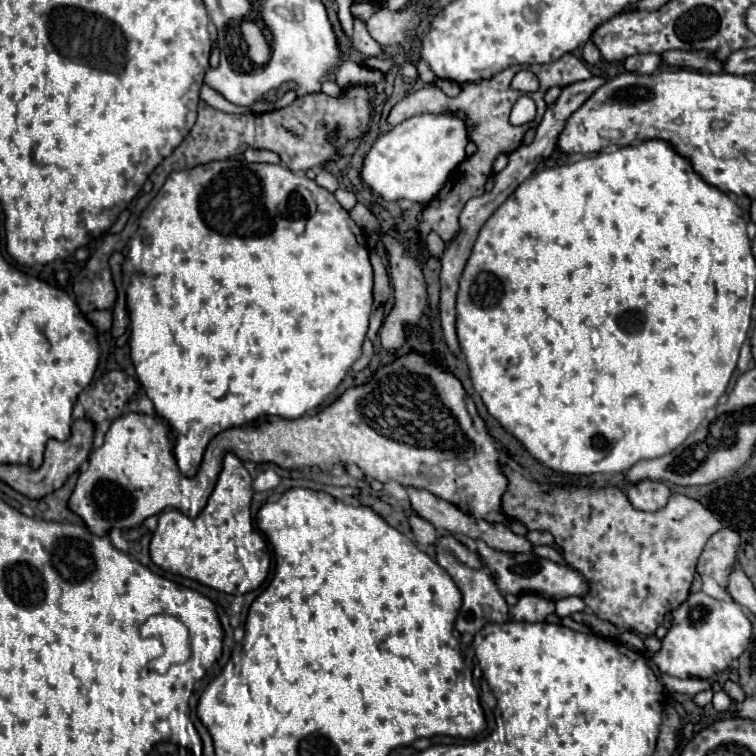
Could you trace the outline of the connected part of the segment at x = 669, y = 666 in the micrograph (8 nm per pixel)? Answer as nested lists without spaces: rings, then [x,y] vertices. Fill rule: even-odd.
[[[694,592],[674,612],[668,634],[662,638],[658,652],[646,652],[662,674],[676,678],[712,678],[716,672],[728,668],[750,642],[752,624],[736,602],[722,602],[704,592]]]

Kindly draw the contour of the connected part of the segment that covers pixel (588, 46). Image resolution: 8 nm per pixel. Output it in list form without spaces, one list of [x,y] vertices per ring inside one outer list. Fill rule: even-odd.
[[[588,40],[586,44],[584,44],[584,50],[582,50],[582,56],[584,56],[584,60],[588,62],[588,64],[598,64],[600,62],[600,52],[598,52],[598,48],[594,46],[594,42],[592,40]]]

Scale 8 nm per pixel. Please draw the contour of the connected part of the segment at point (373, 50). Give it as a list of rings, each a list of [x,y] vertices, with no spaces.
[[[356,18],[354,20],[354,46],[366,54],[366,56],[382,56],[384,54],[384,46],[380,46],[368,32],[366,22]]]

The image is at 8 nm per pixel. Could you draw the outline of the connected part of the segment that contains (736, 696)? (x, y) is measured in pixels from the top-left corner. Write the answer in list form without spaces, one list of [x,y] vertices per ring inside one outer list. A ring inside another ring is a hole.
[[[728,680],[726,684],[724,684],[724,692],[732,698],[732,700],[736,700],[736,702],[742,702],[744,698],[746,698],[746,694],[744,694],[744,690],[736,684],[736,682],[732,682],[732,680]]]

